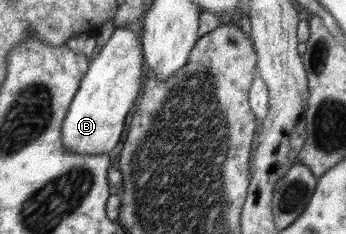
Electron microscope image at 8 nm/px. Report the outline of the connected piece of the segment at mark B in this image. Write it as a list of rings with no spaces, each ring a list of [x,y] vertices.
[[[115,28],[112,36],[91,61],[61,126],[63,148],[81,155],[109,153],[121,141],[125,119],[135,105],[141,87],[144,55],[139,38],[128,28]]]

